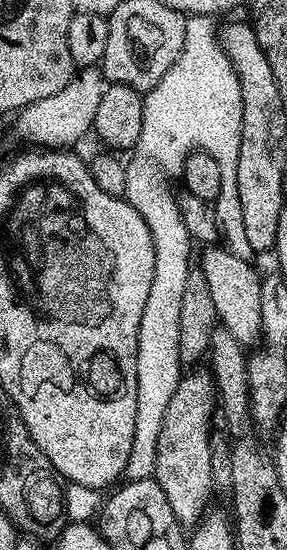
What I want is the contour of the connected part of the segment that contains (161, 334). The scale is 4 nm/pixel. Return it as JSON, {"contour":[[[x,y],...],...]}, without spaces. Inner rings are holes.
{"contour":[[[186,17],[181,55],[168,71],[164,71],[164,79],[160,79],[156,87],[145,90],[140,139],[133,154],[135,157],[126,165],[126,202],[140,211],[144,223],[148,223],[156,251],[152,291],[148,291],[148,303],[144,303],[144,315],[140,315],[136,355],[136,435],[132,439],[132,455],[126,464],[126,481],[154,476],[156,443],[160,439],[160,427],[164,427],[164,411],[168,411],[168,403],[172,403],[172,395],[176,395],[176,387],[184,376],[179,347],[180,298],[184,295],[184,283],[192,268],[192,239],[186,234],[184,223],[178,219],[176,193],[170,190],[170,181],[166,177],[177,178],[190,153],[207,153],[220,163],[222,196],[217,221],[223,242],[237,258],[250,261],[254,255],[245,238],[243,211],[236,193],[236,163],[240,159],[242,130],[240,79],[222,50],[220,29],[214,23],[214,17]]]}

